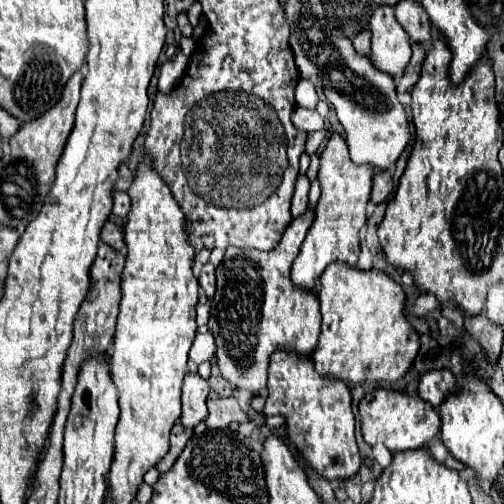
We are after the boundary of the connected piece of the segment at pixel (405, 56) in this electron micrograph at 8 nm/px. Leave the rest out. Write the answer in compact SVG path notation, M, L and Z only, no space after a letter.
M377 7L371 15L369 21L373 39L371 39L371 61L375 63L375 67L379 67L381 71L387 71L391 77L399 79L399 75L403 75L403 69L407 67L409 59L411 59L411 41L409 35L405 33L403 27L399 27L399 21L395 17L395 7Z

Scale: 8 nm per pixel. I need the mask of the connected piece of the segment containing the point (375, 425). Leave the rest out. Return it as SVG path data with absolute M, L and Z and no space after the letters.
M377 389L375 393L365 395L359 401L359 421L363 439L369 445L375 445L375 439L383 439L385 447L391 453L419 449L439 433L439 413L435 411L435 407L431 407L419 395L407 395L385 389Z

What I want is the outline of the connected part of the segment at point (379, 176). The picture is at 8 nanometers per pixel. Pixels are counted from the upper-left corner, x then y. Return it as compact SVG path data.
M377 171L373 177L373 191L371 191L371 201L383 203L393 191L393 181L391 181L391 171Z

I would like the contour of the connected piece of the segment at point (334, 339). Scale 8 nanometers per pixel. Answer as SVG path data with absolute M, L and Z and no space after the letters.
M335 261L331 263L319 277L319 301L321 301L321 335L317 349L313 351L315 371L321 375L333 375L337 379L347 381L349 385L363 383L363 381L397 381L401 379L407 369L411 367L417 351L419 351L419 335L405 317L405 291L403 287L379 269L361 271L359 267L351 267L347 263Z

